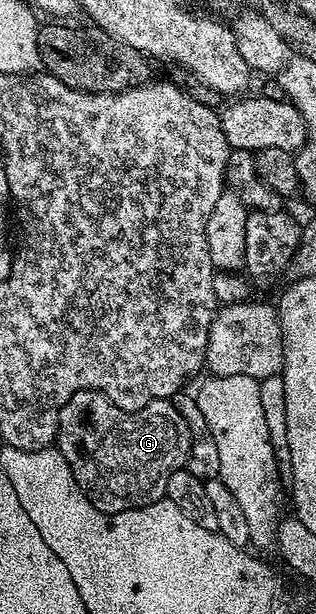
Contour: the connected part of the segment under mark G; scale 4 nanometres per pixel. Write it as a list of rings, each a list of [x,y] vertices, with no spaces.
[[[83,390],[73,395],[61,408],[55,448],[61,451],[60,459],[71,466],[73,477],[85,497],[100,512],[112,514],[162,501],[166,497],[167,478],[188,465],[189,444],[192,441],[193,435],[187,422],[183,422],[183,414],[179,414],[169,400],[156,400],[138,412],[128,412],[111,403],[102,392]]]

